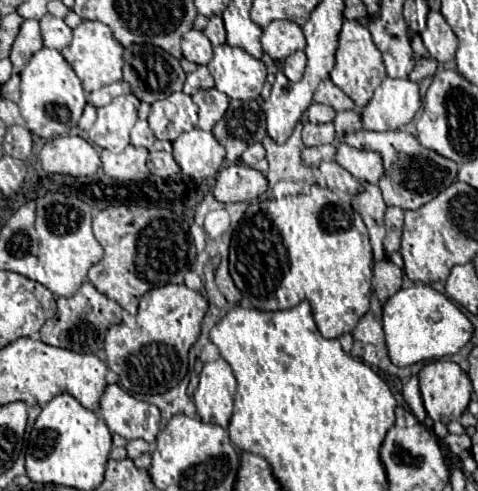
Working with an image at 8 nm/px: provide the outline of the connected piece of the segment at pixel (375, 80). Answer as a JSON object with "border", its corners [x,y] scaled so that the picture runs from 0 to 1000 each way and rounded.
{"border":[[[720,41],[720,53],[711,61],[707,77],[707,106],[703,106],[703,130],[690,147],[695,167],[736,200],[736,208],[749,220],[762,220],[770,204],[778,200],[787,175],[808,159],[808,138],[799,126],[799,110],[791,106],[770,57],[745,41]]]}

